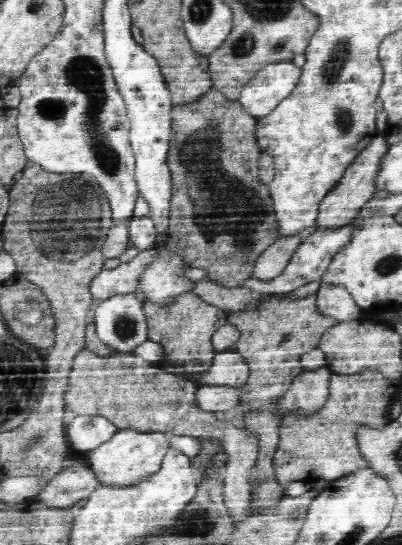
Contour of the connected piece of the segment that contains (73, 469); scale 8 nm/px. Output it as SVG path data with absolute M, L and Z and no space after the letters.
M77 461L60 470L35 499L48 507L74 511L75 506L92 496L99 485L93 471Z

